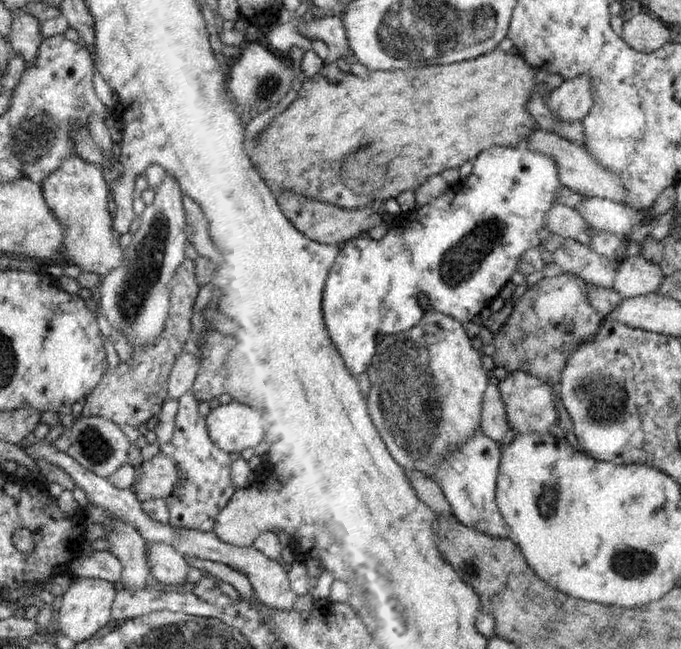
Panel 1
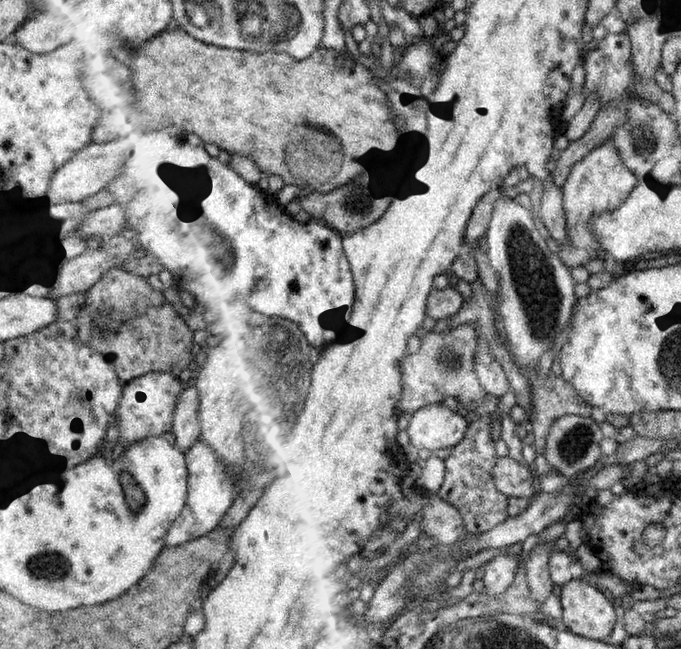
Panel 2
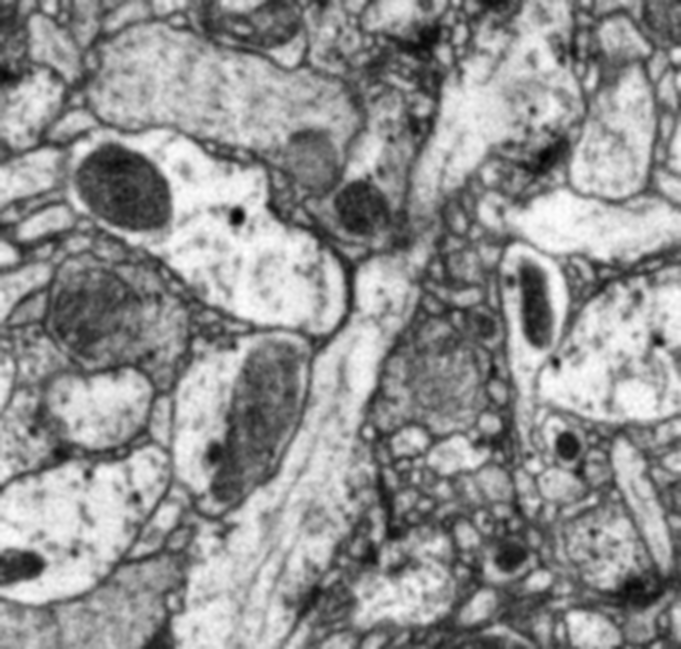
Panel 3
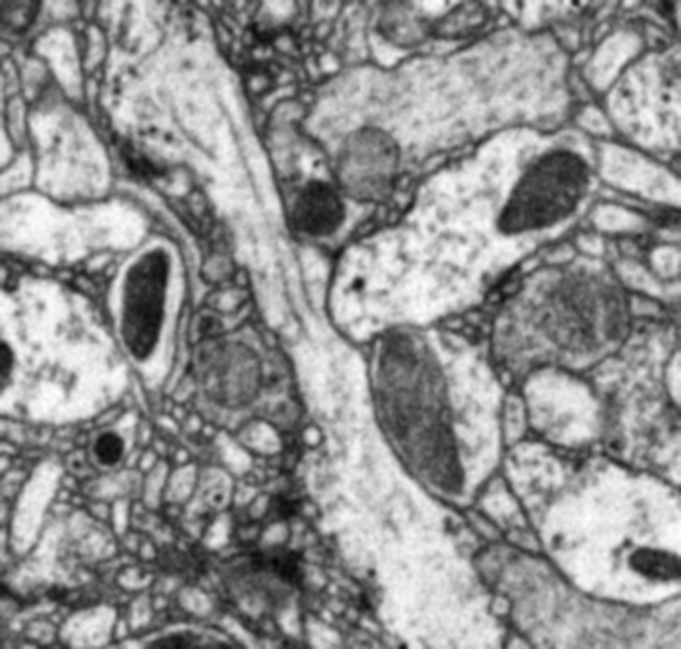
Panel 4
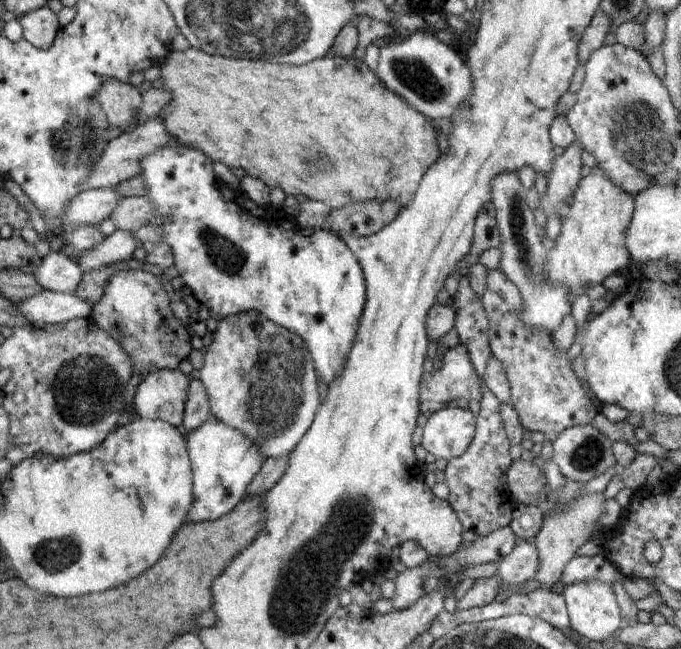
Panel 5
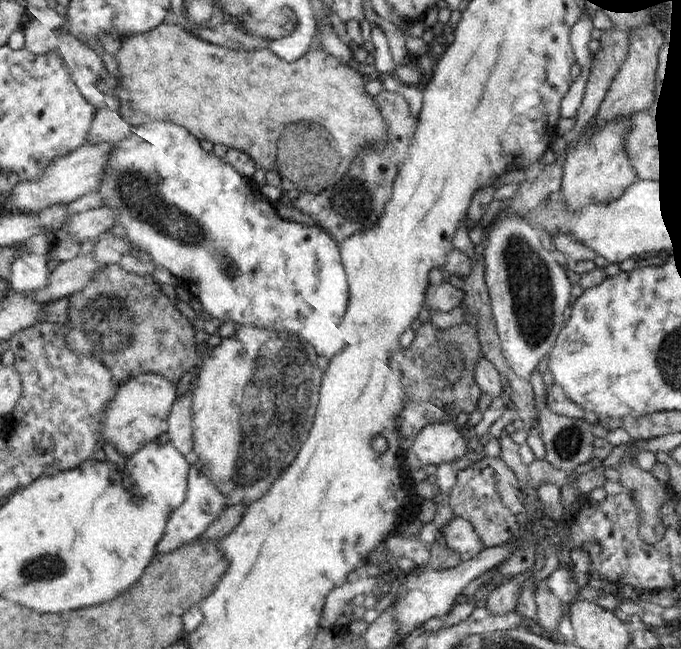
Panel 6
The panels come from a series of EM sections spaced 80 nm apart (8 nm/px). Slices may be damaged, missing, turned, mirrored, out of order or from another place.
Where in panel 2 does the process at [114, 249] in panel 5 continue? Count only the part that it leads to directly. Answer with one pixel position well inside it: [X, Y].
[78, 275]

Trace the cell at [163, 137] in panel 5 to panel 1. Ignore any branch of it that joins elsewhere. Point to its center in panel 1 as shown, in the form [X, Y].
[576, 170]

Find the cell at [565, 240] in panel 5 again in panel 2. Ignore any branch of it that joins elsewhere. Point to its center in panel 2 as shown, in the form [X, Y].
[602, 183]

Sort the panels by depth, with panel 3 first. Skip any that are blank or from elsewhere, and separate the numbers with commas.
3, 4, 6, 2, 1, 5

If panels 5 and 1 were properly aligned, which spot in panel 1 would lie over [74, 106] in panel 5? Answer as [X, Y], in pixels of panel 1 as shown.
[609, 113]

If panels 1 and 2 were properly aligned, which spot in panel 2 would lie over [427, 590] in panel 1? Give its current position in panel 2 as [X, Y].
[259, 590]

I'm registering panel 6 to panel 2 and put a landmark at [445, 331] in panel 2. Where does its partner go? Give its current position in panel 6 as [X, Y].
[441, 331]

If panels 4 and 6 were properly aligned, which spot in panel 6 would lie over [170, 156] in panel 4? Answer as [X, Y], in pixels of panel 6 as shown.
[503, 149]

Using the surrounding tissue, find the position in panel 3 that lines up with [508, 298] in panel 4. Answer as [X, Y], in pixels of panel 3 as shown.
[172, 298]

